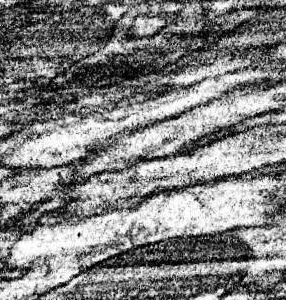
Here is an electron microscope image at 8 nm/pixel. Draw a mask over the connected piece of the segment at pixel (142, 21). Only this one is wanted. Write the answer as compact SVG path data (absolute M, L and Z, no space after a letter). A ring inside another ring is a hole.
M136 17L134 27L130 29L132 37L146 37L158 33L162 27L166 27L168 21L162 17Z

